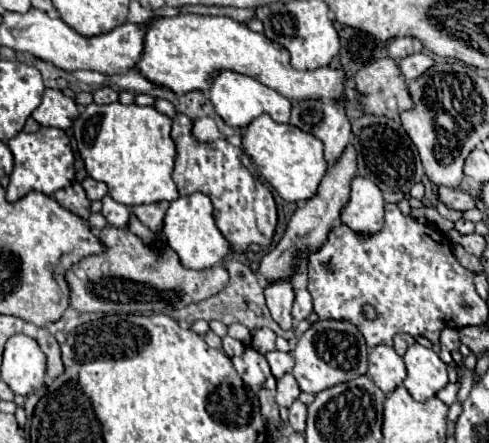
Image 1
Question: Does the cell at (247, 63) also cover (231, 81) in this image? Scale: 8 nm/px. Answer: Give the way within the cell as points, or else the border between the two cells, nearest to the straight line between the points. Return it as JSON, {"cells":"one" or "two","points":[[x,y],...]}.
{"cells":"two","points":[[207,93],[212,87],[213,79],[221,71],[231,70],[258,80],[264,86],[276,90],[276,92],[279,92],[292,102]]}

